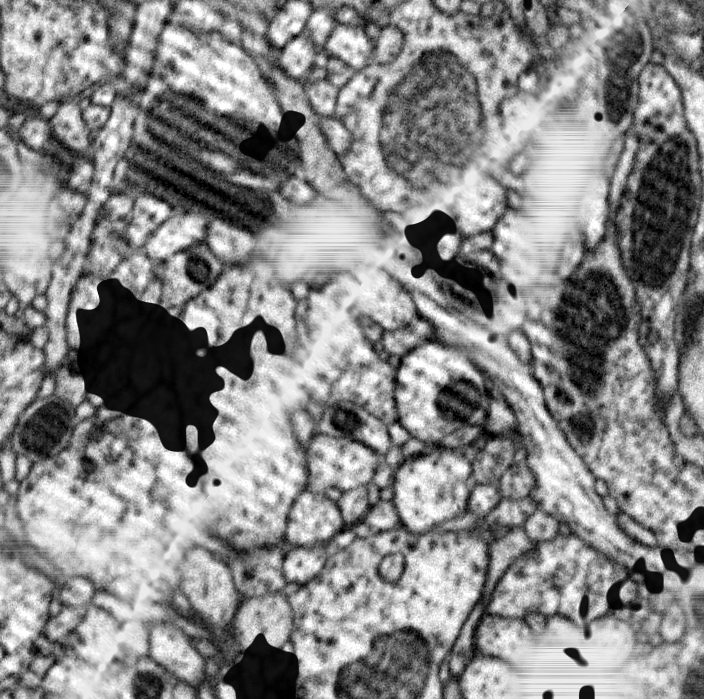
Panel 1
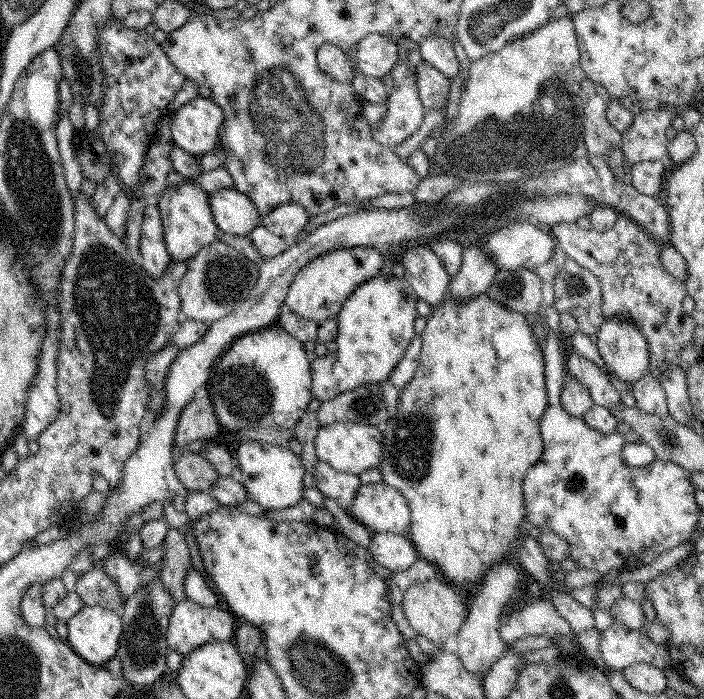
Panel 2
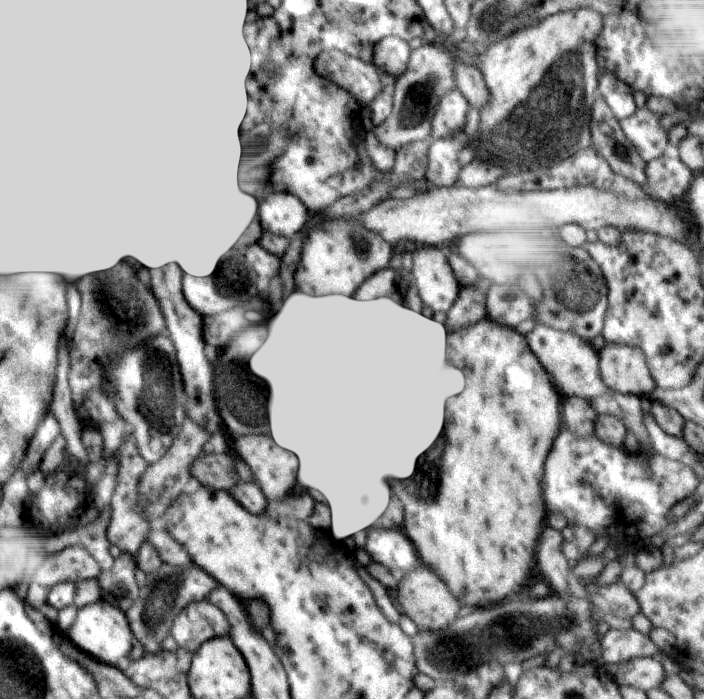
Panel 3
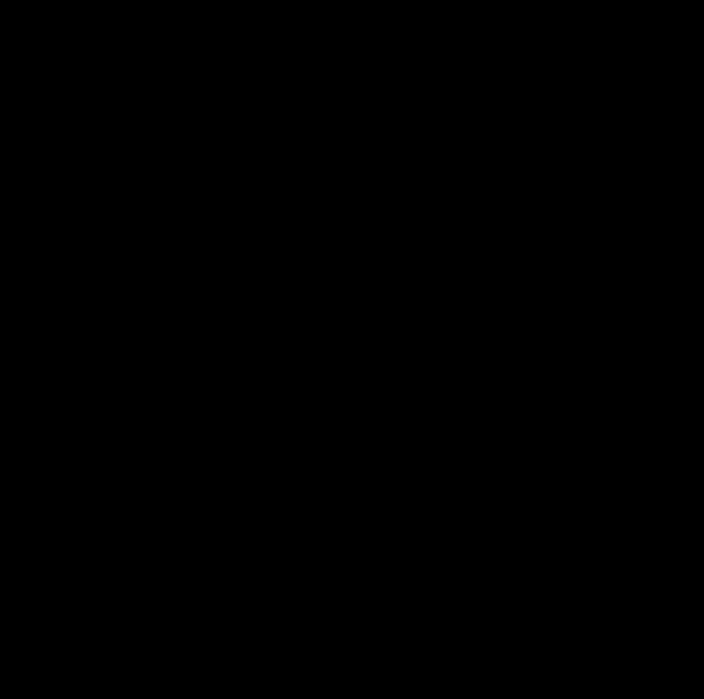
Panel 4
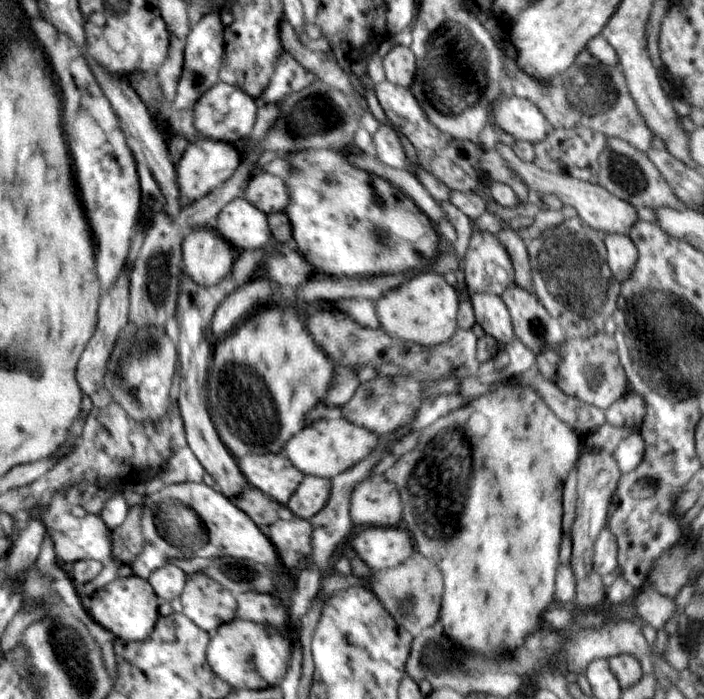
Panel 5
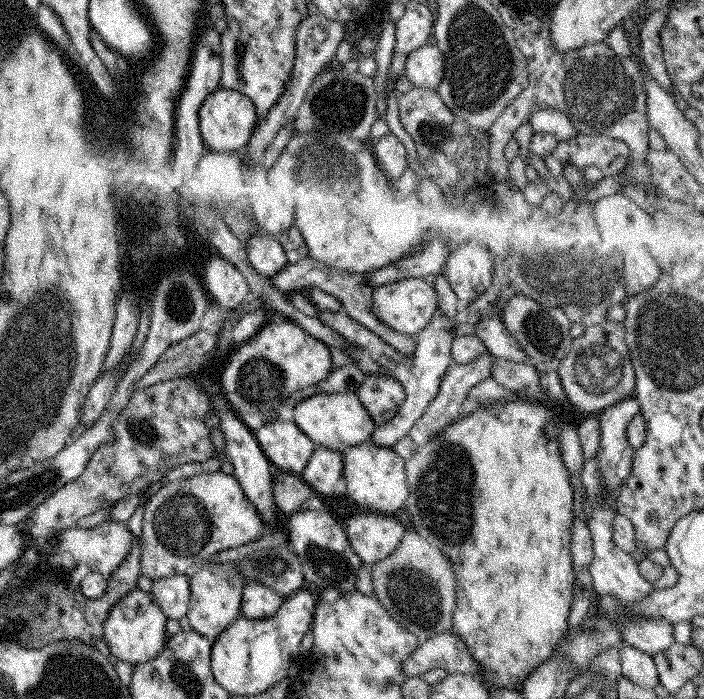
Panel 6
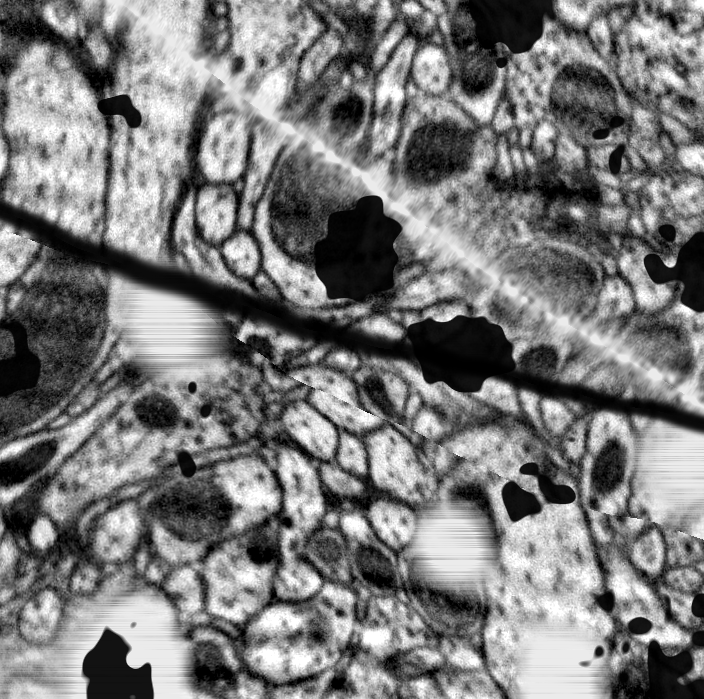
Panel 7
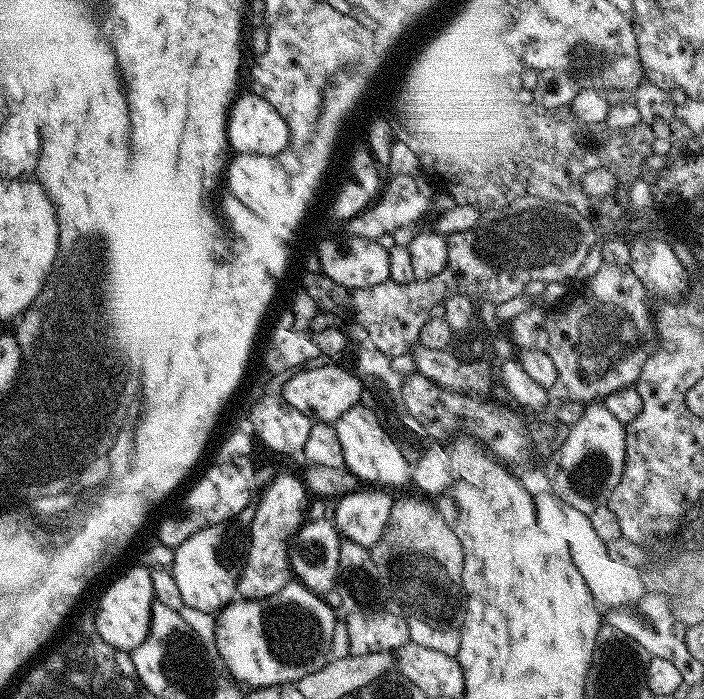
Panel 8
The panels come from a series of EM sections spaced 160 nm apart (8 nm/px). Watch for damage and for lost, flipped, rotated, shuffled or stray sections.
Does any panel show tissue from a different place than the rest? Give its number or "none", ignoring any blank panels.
none

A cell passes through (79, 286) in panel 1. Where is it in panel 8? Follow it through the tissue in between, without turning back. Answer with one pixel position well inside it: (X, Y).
(587, 470)

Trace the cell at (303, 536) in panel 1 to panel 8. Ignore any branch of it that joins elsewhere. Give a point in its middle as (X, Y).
(369, 453)

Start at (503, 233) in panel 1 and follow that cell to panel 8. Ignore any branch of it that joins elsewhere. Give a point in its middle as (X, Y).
(258, 182)

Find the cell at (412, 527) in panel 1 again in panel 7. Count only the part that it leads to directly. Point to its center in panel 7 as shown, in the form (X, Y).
(315, 435)

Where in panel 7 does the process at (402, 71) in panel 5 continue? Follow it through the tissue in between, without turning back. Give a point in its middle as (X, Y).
(432, 71)

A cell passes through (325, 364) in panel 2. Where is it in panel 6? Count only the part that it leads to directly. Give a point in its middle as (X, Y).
(407, 306)

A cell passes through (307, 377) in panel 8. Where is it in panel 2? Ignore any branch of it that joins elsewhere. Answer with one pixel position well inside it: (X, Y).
(352, 448)

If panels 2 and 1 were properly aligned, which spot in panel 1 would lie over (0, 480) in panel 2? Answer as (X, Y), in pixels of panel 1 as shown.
(696, 489)

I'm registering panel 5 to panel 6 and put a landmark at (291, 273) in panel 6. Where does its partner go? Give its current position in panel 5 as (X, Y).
(282, 254)

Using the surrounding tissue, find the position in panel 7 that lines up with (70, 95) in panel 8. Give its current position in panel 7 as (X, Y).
(75, 121)

